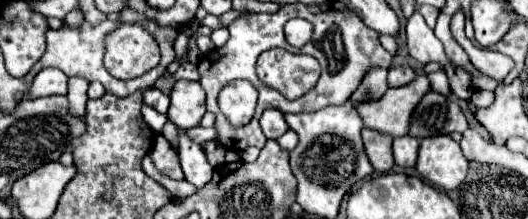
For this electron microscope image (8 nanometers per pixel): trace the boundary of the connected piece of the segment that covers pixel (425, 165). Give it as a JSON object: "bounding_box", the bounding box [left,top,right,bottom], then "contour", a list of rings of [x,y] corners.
{"bounding_box":[415,134,467,190],"contour":[[[437,134],[421,140],[415,168],[431,184],[443,190],[455,190],[465,180],[467,164],[459,144],[447,134]]]}

